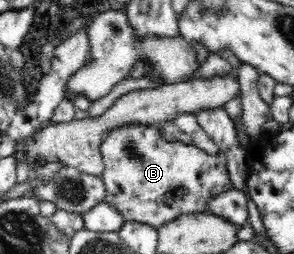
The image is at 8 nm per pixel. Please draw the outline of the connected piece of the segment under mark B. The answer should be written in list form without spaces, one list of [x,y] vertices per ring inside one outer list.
[[[128,124],[109,131],[101,143],[100,153],[104,162],[101,176],[105,183],[104,202],[115,208],[124,221],[140,222],[158,229],[181,215],[209,213],[209,201],[234,188],[225,152],[209,153],[195,144],[172,140],[172,137],[163,136],[157,126]]]

